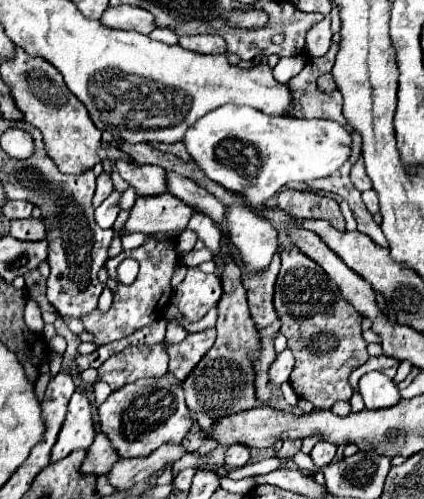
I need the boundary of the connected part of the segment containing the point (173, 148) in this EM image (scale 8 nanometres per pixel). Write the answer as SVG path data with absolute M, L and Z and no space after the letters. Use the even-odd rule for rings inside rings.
M154 143L154 147L160 149L160 151L166 151L166 153L174 153L176 157L180 157L180 159L184 159L184 161L192 161L192 157L190 157L190 153L186 151L184 143L172 143L172 145L166 145L166 143Z

